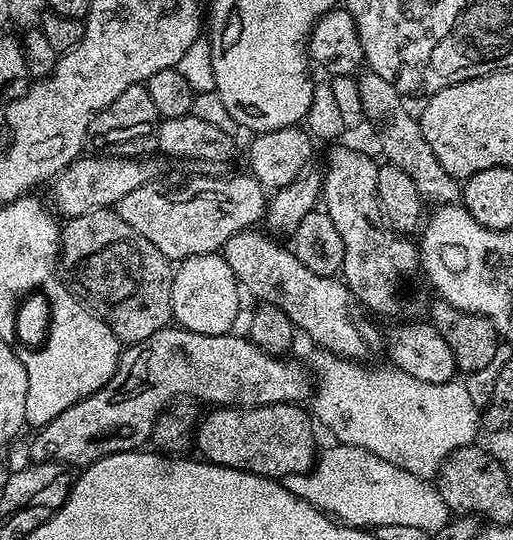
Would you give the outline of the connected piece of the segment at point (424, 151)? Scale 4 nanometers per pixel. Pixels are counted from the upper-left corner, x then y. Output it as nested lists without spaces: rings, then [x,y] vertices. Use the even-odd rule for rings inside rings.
[[[366,71],[363,72],[358,82],[359,95],[363,105],[365,118],[369,120],[384,121],[388,123],[388,131],[384,132],[380,141],[383,157],[389,164],[407,172],[412,178],[412,183],[416,184],[416,189],[421,195],[432,195],[446,199],[448,195],[452,197],[454,188],[450,183],[451,176],[440,166],[436,155],[432,153],[432,147],[424,139],[421,122],[414,118],[402,107],[402,95],[386,79],[381,79],[380,75]]]

